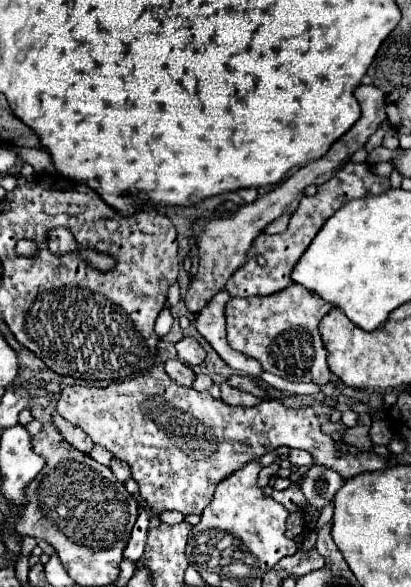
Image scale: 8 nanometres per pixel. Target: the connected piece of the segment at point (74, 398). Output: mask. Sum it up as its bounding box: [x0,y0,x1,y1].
[56,365,390,515]

